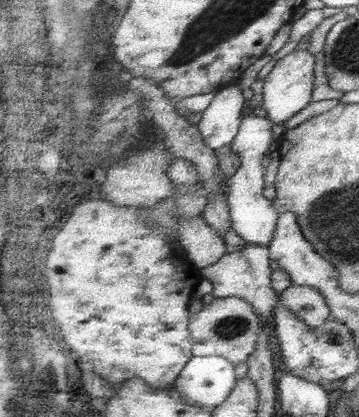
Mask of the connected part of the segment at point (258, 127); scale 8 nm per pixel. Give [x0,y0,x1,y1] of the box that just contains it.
[228,115,280,245]

